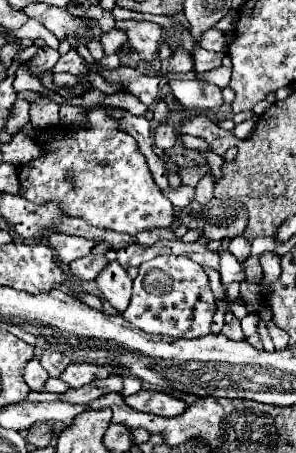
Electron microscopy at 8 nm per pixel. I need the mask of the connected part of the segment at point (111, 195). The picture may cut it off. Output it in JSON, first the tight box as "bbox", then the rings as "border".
{"bbox":[17,107,175,235],"border":[[[99,107],[87,111],[85,125],[39,129],[35,143],[41,155],[17,167],[21,195],[31,203],[59,199],[71,217],[81,217],[101,229],[137,235],[143,229],[169,227],[175,209],[153,181],[137,141],[119,129],[119,121],[109,109]]]}

